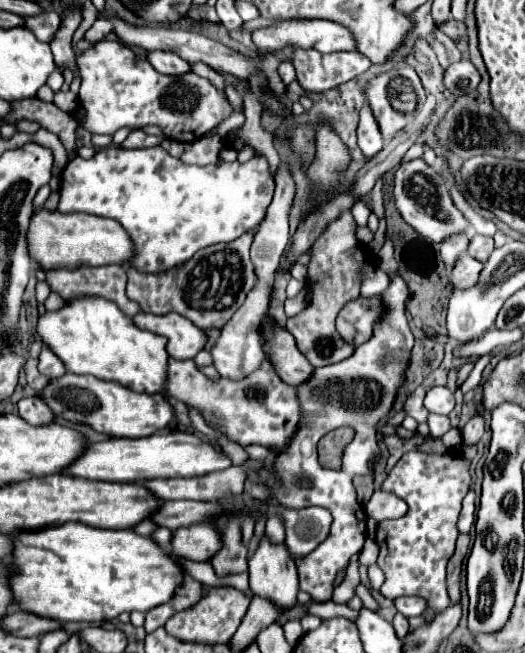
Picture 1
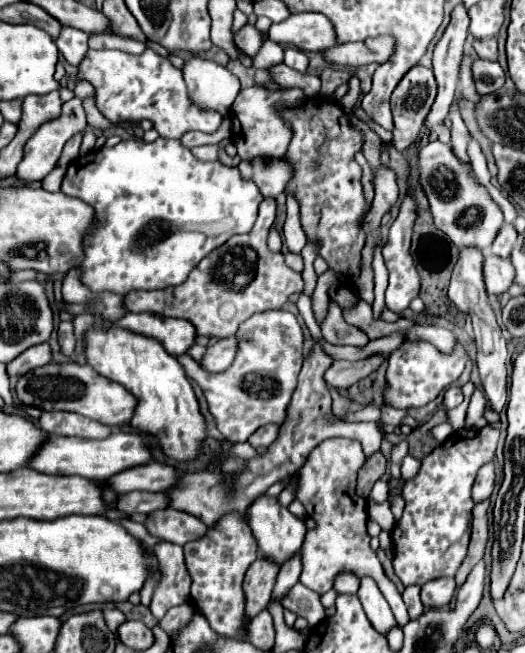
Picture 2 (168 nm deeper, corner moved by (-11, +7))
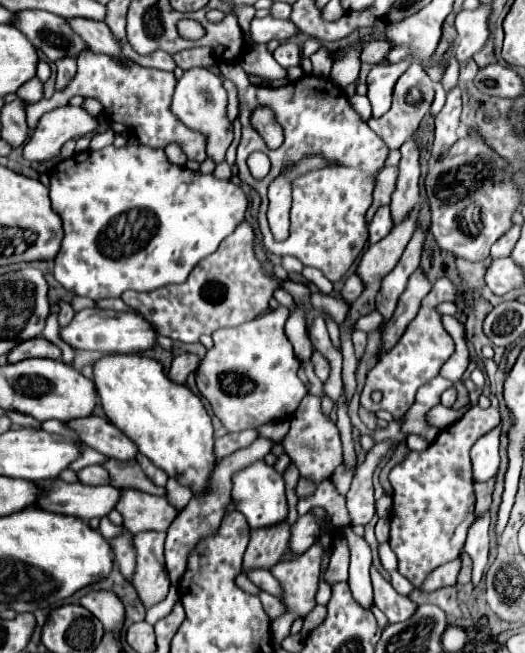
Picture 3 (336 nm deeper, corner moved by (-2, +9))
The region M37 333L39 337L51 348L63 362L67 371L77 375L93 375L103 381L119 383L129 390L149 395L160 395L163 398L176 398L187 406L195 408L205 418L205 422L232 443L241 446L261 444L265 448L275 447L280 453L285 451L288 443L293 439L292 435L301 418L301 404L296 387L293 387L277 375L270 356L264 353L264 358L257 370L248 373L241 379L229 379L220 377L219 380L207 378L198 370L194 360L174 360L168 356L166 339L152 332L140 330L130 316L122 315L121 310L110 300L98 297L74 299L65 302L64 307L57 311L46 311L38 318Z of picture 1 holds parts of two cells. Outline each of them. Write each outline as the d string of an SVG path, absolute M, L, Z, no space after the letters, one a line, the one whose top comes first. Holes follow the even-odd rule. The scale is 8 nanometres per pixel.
M98 297L74 299L65 302L64 307L57 311L46 311L38 318L37 333L39 337L51 348L63 362L67 371L77 375L93 375L103 381L119 383L129 390L149 395L160 395L168 399L166 390L168 374L168 352L166 350L166 339L152 332L140 330L130 316L122 315L121 310L110 300Z
M270 356L264 358L257 370L241 379L220 377L219 380L207 378L198 370L194 360L168 360L168 397L176 398L187 406L195 408L205 418L205 422L232 443L241 446L261 444L265 448L275 447L280 453L285 451L301 418L301 404L296 387L277 375Z

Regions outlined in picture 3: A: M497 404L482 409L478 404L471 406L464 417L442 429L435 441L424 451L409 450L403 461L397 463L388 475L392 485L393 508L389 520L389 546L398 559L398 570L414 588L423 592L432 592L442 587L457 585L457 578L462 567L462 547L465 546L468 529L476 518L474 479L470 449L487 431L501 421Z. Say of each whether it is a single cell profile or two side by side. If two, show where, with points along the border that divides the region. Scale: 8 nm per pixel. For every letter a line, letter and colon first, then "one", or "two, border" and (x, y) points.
A: two, border (459, 556), (438, 566), (423, 581), (422, 587)

